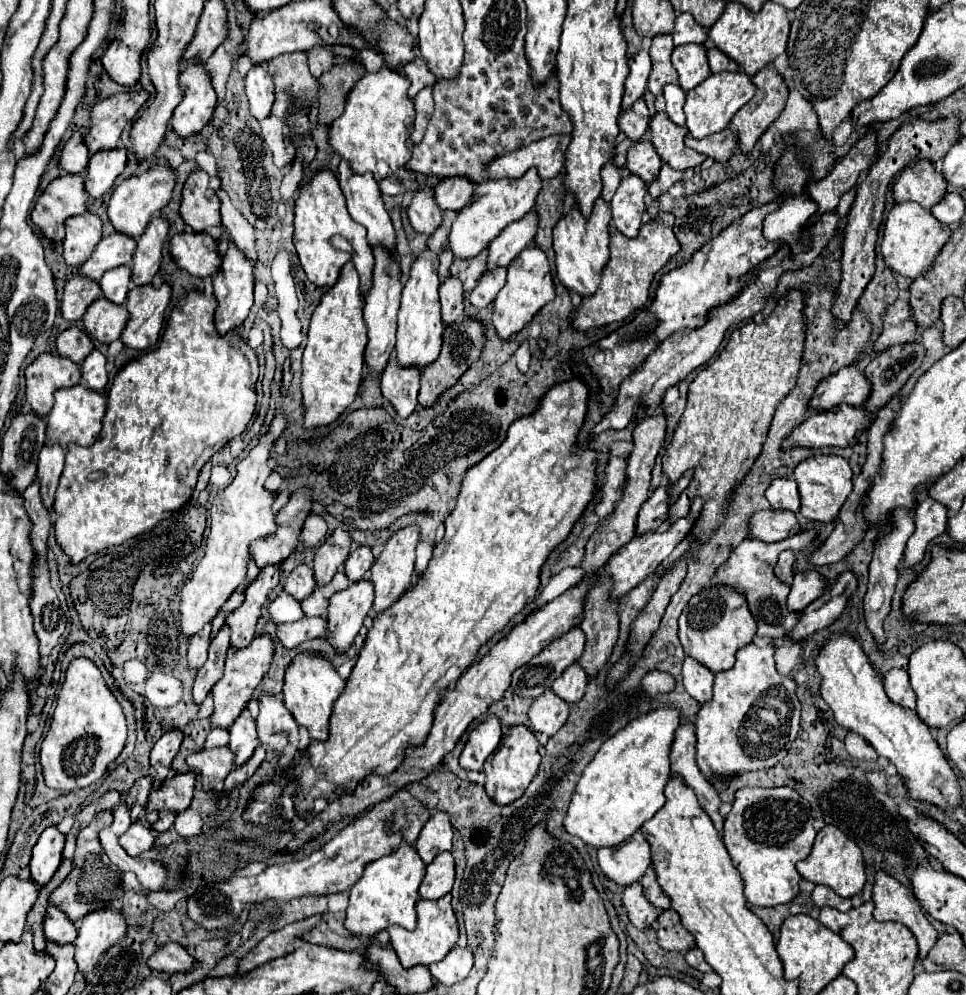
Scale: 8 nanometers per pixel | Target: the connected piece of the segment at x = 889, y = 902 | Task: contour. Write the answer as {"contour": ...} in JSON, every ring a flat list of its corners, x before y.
{"contour":[[876,872,876,884,872,890,872,900,876,904,874,918,878,922,894,920,906,924,912,934,918,940,920,954,918,962,926,958,928,950,936,944,938,932,928,922,918,898,910,888,900,884,894,876,888,876,886,872]]}

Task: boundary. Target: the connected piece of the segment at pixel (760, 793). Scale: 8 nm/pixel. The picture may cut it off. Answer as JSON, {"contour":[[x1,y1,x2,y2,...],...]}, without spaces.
{"contour":[[740,788,736,792,736,800,732,804,730,816,726,816,724,824,724,844,728,854,742,876,744,896,752,906,778,906,792,902,800,892,802,876,796,870,796,862,804,860,816,838,814,818,810,816,810,804,804,800,794,788]]}

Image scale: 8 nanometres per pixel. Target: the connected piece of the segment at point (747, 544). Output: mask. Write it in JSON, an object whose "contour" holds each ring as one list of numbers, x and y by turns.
{"contour":[[806,530,806,532,800,532,792,538,786,538,782,542,774,542,774,544,766,544,762,540,756,540,756,538,754,540,744,540,740,546,734,548,730,558,716,570,716,574,712,578,712,584,726,584,726,586,738,588,740,592,746,592,750,610,754,612,754,618,758,622,758,634,756,636,760,636,760,638,764,638,764,636,786,638,794,630,794,626,798,624,800,614,792,612,786,606,790,586,786,586,784,582,780,582,776,578,774,566,778,562,780,552,784,552,784,550,794,550,794,552,804,550,804,548,812,546,816,542,816,538,818,538,816,530]]}

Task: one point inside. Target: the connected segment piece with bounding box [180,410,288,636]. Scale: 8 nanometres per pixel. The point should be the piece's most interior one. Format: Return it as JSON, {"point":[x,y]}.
{"point":[241,513]}

